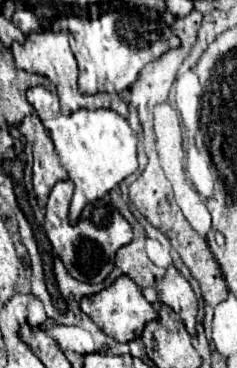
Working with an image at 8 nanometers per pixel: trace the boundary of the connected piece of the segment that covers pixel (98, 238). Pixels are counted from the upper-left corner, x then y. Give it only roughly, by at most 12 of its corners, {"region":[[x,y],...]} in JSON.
{"region":[[70,181],[56,183],[44,229],[68,273],[102,283],[128,221],[106,203],[106,221],[68,223]]}

